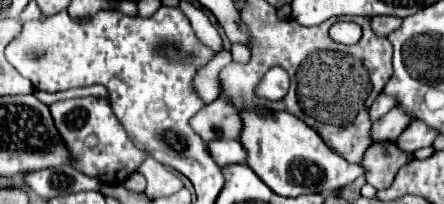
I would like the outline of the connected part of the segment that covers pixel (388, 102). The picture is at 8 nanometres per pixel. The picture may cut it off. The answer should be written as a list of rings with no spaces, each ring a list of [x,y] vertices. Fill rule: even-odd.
[[[380,94],[378,98],[376,98],[376,102],[372,104],[372,110],[370,110],[370,118],[372,118],[372,122],[376,122],[378,118],[382,118],[388,110],[392,110],[394,108],[394,98],[390,98],[390,96],[384,96],[384,94]]]

